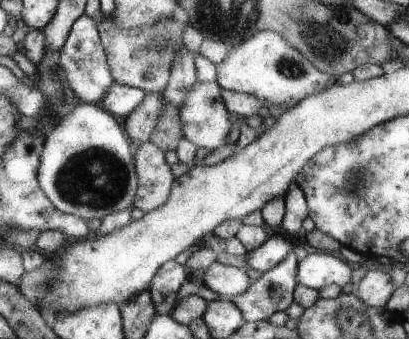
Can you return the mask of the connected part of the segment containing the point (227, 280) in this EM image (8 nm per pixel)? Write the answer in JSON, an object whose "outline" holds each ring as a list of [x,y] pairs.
{"outline":[[[214,262],[205,271],[205,287],[225,299],[241,295],[251,287],[253,281],[245,270],[245,268],[237,269],[231,265]]]}

